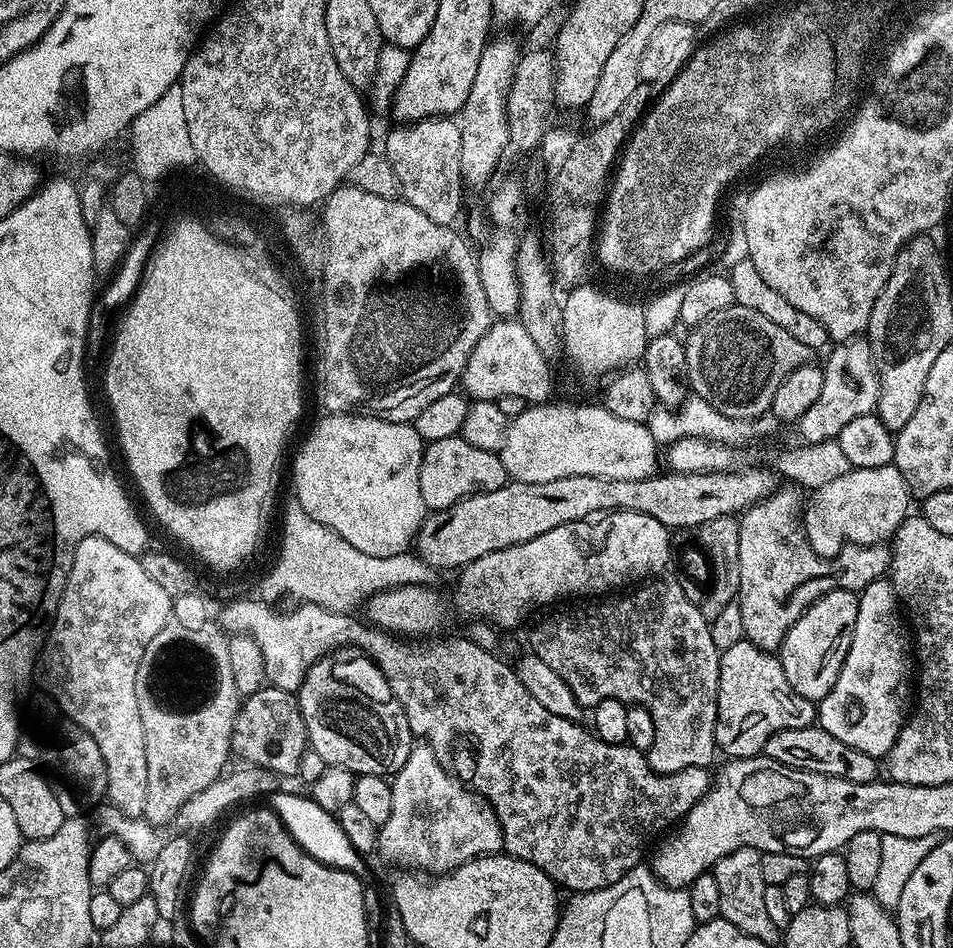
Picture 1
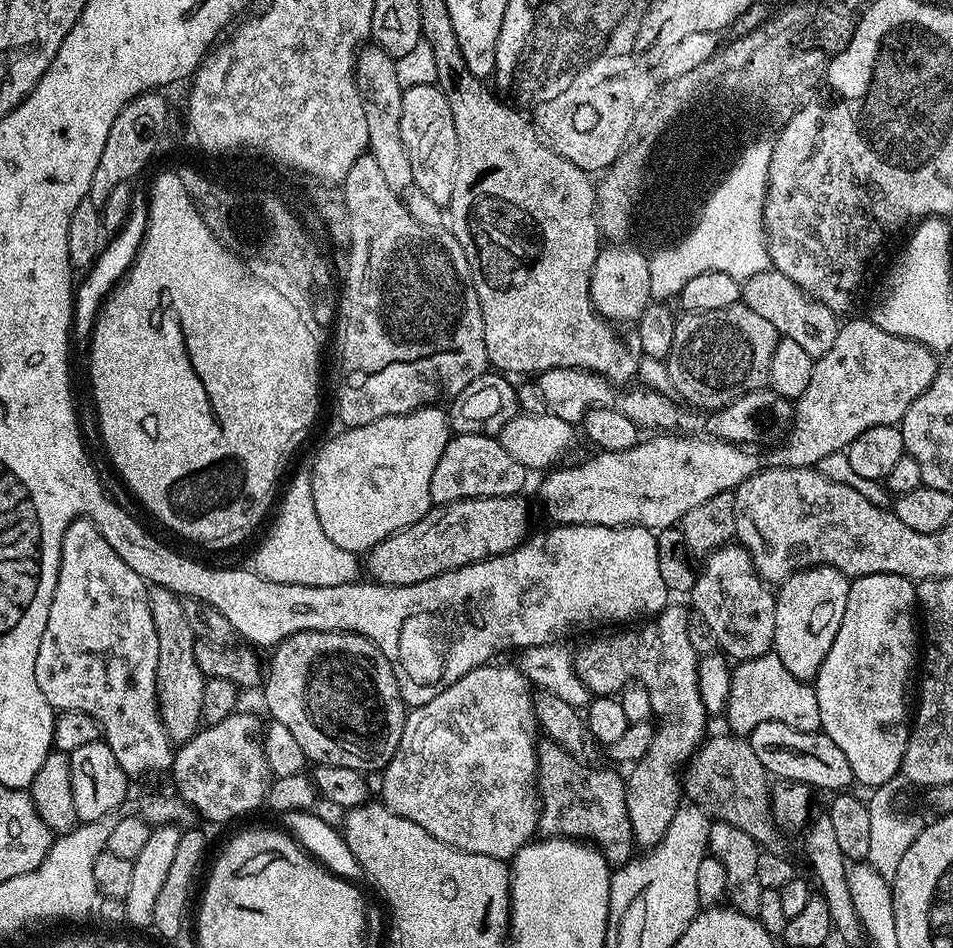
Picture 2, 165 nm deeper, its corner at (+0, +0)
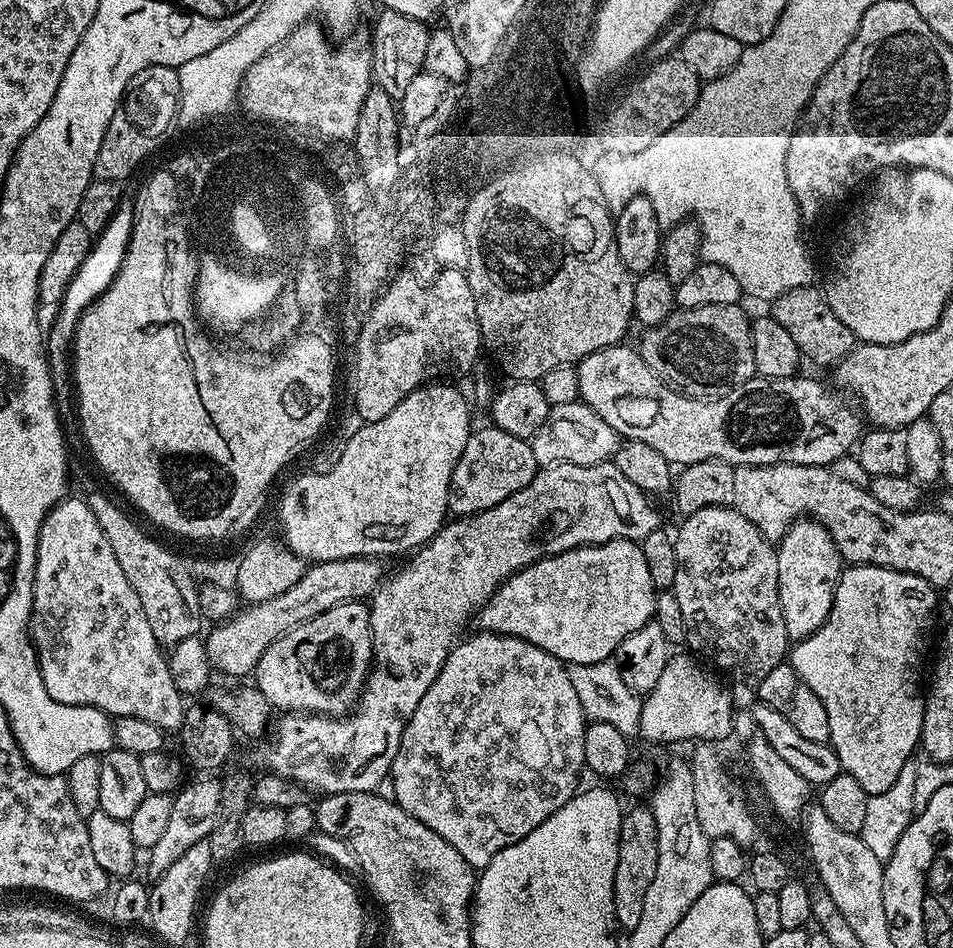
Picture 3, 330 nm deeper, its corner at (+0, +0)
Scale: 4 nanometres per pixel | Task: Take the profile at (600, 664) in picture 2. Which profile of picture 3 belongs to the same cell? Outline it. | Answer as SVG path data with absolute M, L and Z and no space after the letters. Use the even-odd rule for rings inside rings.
M651 807L627 809L618 834L618 866L614 874L614 902L616 923L621 929L638 926L642 918L642 902L646 902L646 890L658 874L658 826L654 822Z

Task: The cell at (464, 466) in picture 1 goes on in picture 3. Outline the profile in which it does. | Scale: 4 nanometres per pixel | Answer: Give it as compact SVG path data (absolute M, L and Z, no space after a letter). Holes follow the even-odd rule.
M495 426L480 428L469 435L466 450L454 466L448 490L448 511L453 517L473 516L482 510L506 502L510 494L518 494L522 486L530 486L536 476L538 465L531 443L525 437L506 434Z

